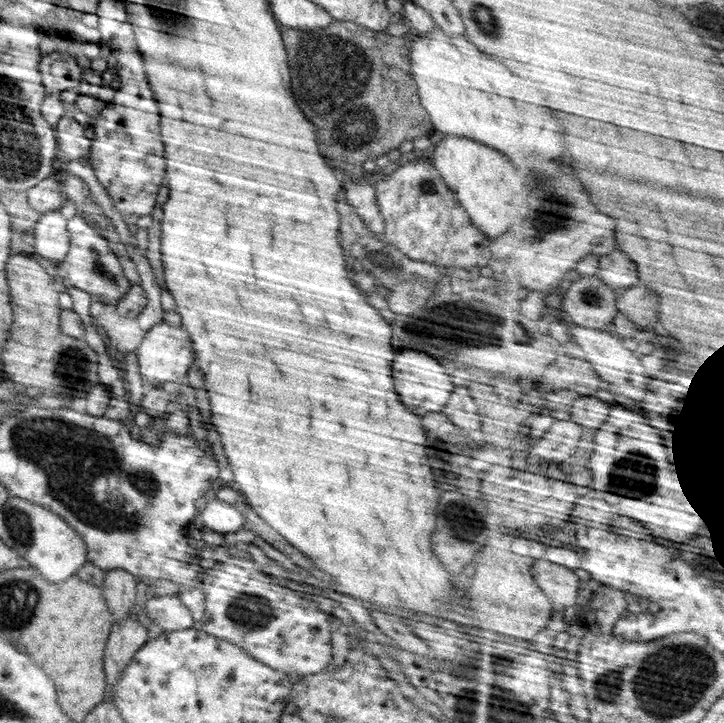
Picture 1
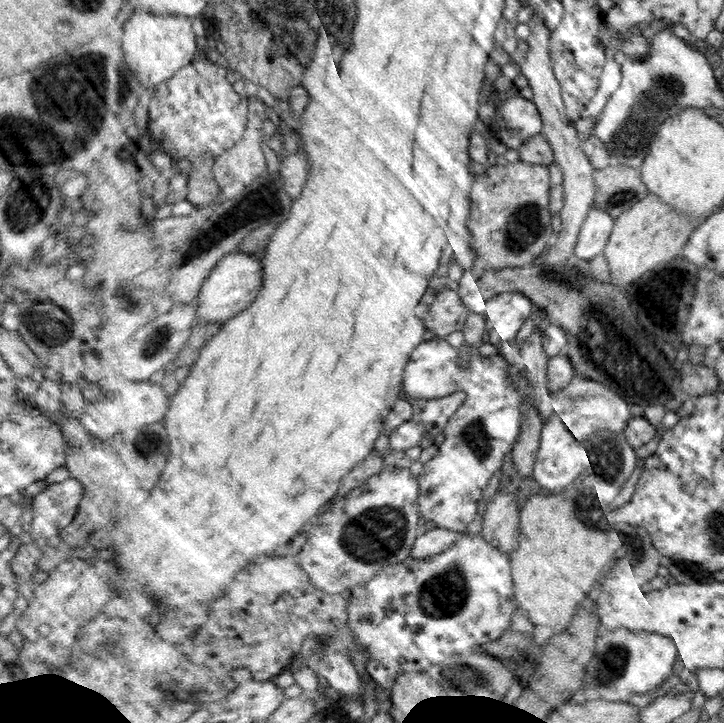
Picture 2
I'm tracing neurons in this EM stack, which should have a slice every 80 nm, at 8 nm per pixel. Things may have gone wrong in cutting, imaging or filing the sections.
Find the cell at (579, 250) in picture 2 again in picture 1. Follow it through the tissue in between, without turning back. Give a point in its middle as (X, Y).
(51, 235)

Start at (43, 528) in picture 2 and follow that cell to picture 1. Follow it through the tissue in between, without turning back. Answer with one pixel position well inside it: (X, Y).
(561, 584)

